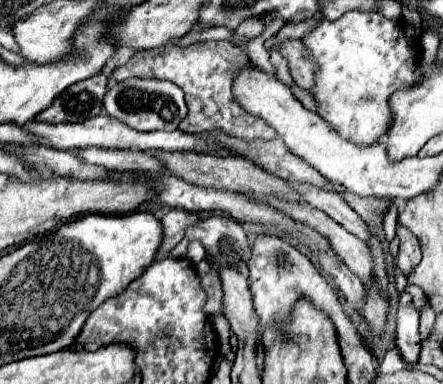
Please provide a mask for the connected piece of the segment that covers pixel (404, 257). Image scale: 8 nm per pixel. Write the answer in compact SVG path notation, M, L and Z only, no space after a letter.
M397 225L397 239L399 239L399 267L407 275L421 259L419 241L403 225Z

